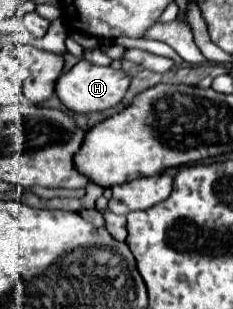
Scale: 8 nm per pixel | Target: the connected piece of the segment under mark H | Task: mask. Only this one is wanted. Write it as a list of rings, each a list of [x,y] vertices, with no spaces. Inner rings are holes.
[[[85,59],[75,63],[67,73],[57,79],[55,93],[59,101],[73,113],[95,113],[105,111],[121,103],[125,91],[129,87],[129,77],[123,71],[115,71],[111,67],[97,67]]]

